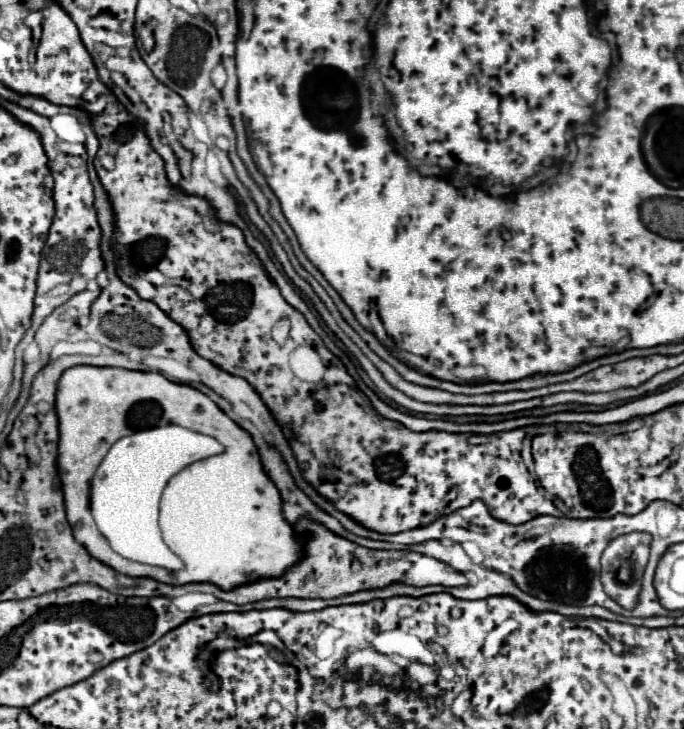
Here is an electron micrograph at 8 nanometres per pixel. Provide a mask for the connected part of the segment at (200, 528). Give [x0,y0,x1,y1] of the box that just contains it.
[56,366,304,590]

